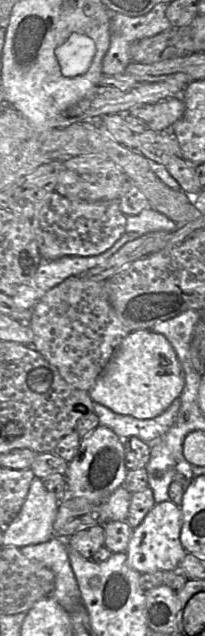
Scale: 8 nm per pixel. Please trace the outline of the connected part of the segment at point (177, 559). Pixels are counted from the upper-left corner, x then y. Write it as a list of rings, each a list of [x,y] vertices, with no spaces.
[[[171,500],[155,503],[143,521],[133,529],[126,555],[129,566],[143,573],[165,572],[180,566],[187,553],[180,542],[182,513]]]

